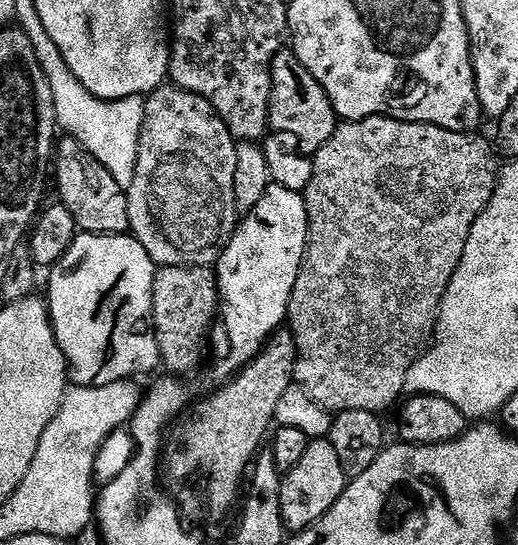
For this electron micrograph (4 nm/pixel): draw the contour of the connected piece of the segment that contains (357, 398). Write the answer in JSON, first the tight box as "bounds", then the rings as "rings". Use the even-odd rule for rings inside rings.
{"bounds":[288,116,500,414],"rings":[[[373,116],[339,123],[332,138],[328,138],[328,142],[324,142],[324,146],[320,146],[320,150],[313,153],[312,182],[308,182],[304,193],[310,223],[310,242],[306,245],[302,269],[292,290],[288,331],[294,335],[298,347],[298,360],[294,363],[297,387],[303,388],[308,398],[312,398],[312,402],[316,402],[327,412],[337,414],[348,410],[368,410],[382,414],[385,413],[385,408],[392,407],[394,403],[397,405],[403,399],[408,370],[412,370],[414,363],[422,357],[423,352],[429,348],[430,341],[434,339],[438,311],[448,290],[448,282],[452,282],[452,274],[456,274],[456,266],[460,266],[460,258],[464,258],[468,234],[472,234],[476,218],[480,218],[480,214],[490,205],[494,188],[498,184],[500,168],[497,163],[494,165],[495,149],[492,144],[491,148],[489,142],[481,140],[478,134],[453,132],[431,124],[394,120],[391,116]]]}

